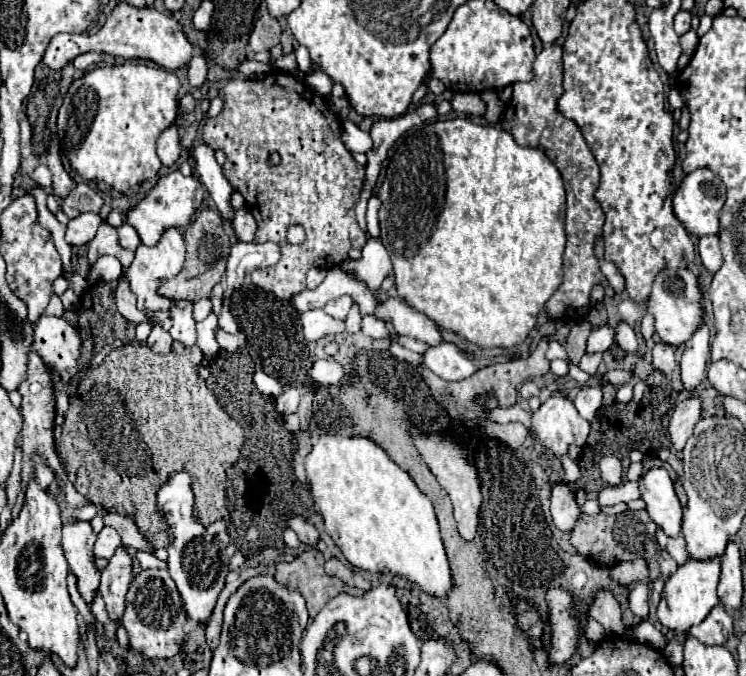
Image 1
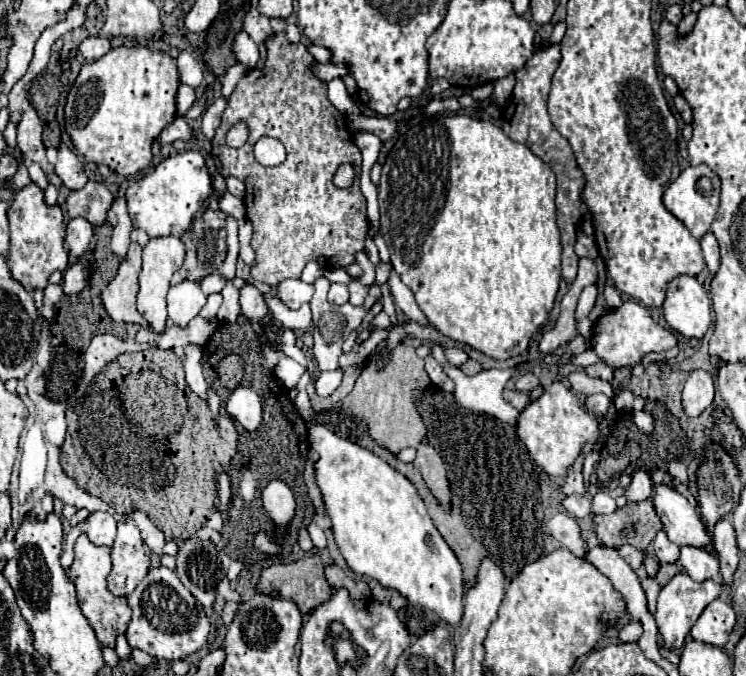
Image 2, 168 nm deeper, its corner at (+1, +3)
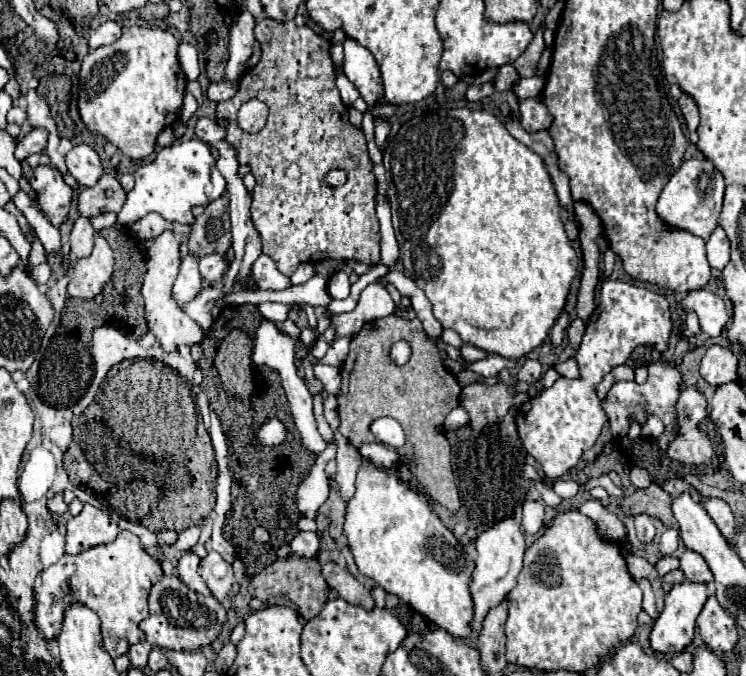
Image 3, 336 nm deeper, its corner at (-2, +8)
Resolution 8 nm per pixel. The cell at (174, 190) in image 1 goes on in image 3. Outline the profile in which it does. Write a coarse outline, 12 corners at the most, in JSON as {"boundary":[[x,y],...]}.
{"boundary":[[174,141],[138,167],[118,213],[192,225],[226,193],[210,147]]}

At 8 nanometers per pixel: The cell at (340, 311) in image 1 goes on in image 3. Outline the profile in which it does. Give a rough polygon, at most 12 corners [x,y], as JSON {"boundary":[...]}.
{"boundary":[[338,271],[328,279],[332,299],[346,299],[350,293],[348,273]]}

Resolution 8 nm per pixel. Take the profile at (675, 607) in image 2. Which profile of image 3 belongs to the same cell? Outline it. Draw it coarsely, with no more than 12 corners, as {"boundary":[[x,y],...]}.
{"boundary":[[676,583],[650,633],[650,647],[678,655],[694,639],[706,583]]}

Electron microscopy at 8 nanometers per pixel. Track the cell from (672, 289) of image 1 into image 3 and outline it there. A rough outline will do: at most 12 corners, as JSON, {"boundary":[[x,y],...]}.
{"boundary":[[692,289],[680,301],[698,315],[708,337],[728,321],[724,301],[708,289]]}

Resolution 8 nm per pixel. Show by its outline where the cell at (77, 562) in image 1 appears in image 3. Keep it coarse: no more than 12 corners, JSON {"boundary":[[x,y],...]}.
{"boundary":[[136,535],[64,555],[34,587],[52,639],[68,603],[102,621],[112,659],[144,641],[162,575]]}

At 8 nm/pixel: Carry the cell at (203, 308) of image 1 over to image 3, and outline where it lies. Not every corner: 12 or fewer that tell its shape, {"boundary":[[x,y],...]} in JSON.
{"boundary":[[222,255],[200,259],[200,275],[210,287],[222,287],[228,261]]}

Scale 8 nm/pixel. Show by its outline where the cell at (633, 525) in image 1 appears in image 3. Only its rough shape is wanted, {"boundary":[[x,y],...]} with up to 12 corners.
{"boundary":[[660,485],[638,489],[620,501],[632,517],[644,513],[676,527],[672,497]]}

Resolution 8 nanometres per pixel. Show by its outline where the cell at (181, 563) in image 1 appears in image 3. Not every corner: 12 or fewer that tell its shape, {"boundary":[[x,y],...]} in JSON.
{"boundary":[[220,553],[200,559],[200,577],[224,601],[232,589],[232,565]]}

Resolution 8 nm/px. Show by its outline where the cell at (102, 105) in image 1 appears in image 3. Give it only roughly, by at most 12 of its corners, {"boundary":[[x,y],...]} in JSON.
{"boundary":[[130,27],[82,61],[78,113],[128,159],[180,117],[170,31]]}

